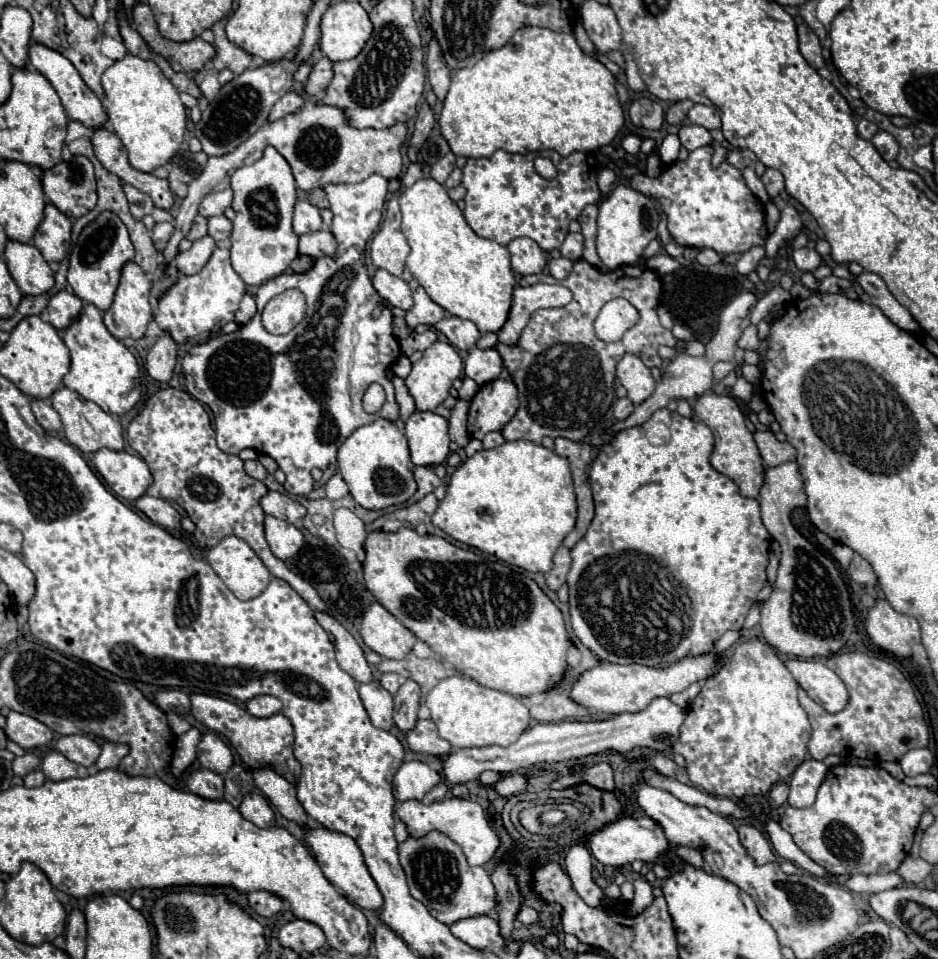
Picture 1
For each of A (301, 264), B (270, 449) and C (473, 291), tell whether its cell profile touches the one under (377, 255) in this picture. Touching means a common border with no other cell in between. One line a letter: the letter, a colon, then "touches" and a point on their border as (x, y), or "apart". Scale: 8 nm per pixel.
A: apart
B: touches (378, 226)
C: touches (401, 230)

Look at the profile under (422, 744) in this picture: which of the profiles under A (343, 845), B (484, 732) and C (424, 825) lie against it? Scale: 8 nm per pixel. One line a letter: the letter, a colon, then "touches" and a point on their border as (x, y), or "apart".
A: apart
B: touches (437, 731)
C: apart

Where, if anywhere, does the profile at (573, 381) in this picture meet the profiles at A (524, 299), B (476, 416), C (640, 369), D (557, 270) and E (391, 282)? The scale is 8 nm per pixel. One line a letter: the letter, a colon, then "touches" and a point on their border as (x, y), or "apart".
A: touches (538, 310)
B: touches (517, 407)
C: touches (631, 354)
D: touches (569, 273)
E: apart

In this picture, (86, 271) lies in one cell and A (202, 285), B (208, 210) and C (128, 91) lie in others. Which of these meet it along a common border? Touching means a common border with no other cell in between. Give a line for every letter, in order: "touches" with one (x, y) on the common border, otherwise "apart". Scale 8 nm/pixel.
A: apart
B: apart
C: apart

